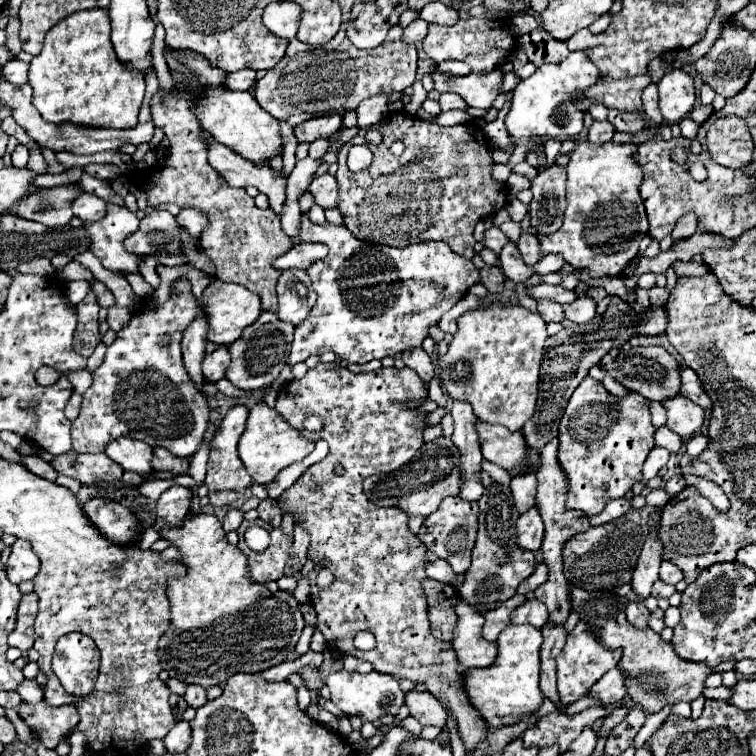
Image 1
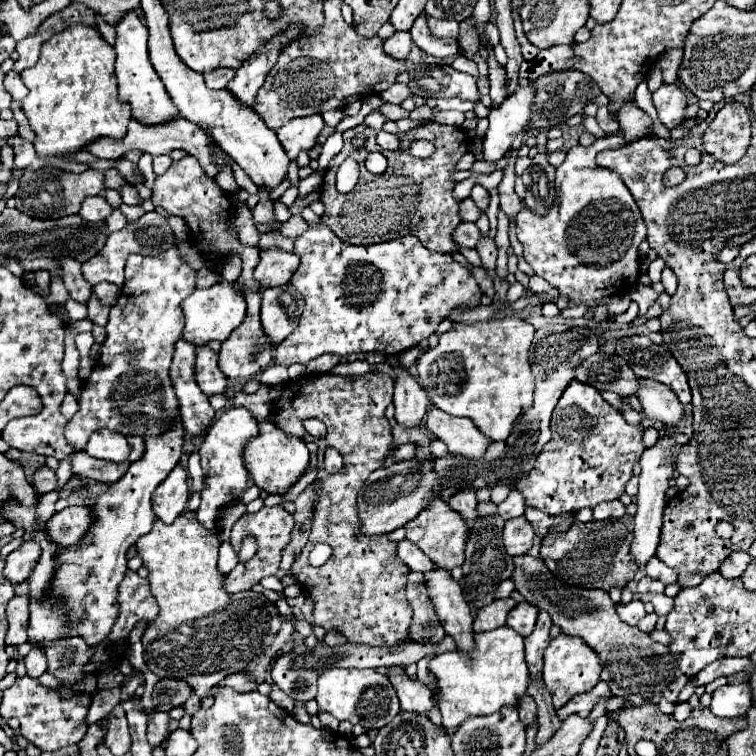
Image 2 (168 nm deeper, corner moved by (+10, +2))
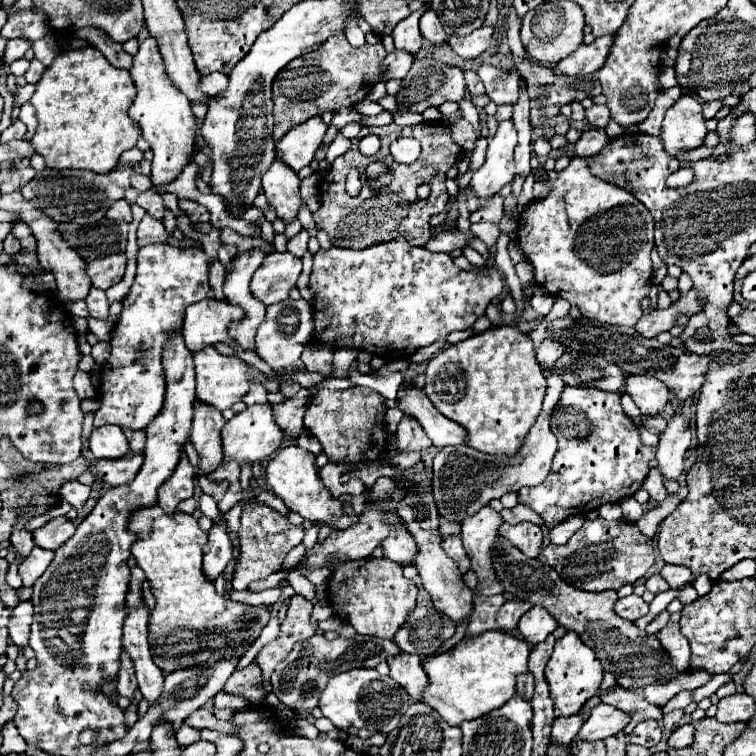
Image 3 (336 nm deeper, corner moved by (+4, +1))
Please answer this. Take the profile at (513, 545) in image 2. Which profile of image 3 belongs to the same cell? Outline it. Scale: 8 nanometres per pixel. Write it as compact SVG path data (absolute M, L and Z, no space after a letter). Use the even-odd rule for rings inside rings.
M504 522L500 526L500 536L510 540L528 558L538 558L540 548L542 548L542 528L540 526L528 524L528 522L520 522L520 524Z

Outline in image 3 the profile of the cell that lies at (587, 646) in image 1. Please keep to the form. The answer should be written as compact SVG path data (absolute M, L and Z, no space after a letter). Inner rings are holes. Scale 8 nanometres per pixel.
M566 632L554 646L554 652L546 664L546 682L554 700L556 716L576 714L588 698L598 694L602 684L602 666L592 648L588 648L576 632Z

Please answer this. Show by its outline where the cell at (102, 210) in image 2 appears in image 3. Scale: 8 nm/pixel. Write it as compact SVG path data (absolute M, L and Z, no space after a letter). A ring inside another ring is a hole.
M116 200L116 202L106 210L106 218L110 218L110 220L126 220L126 222L130 222L130 220L132 220L130 204L128 204L126 200Z

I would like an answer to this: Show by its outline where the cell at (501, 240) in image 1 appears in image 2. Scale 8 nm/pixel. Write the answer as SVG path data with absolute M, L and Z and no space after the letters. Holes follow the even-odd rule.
M460 223L454 229L454 243L458 243L460 247L476 247L480 237L482 235L474 223Z

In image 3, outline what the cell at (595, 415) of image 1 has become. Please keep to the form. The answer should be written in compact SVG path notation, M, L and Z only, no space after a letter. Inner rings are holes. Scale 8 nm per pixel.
M566 386L552 416L552 432L558 438L558 452L552 462L552 470L538 486L526 486L518 490L520 504L538 512L548 528L570 516L586 516L590 510L600 508L606 502L620 502L632 496L648 474L648 462L654 458L654 446L644 446L634 422L624 414L620 406L620 394L600 392L598 388L572 388Z

